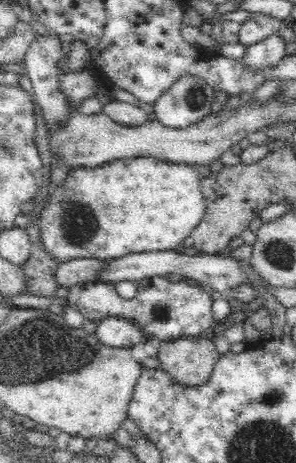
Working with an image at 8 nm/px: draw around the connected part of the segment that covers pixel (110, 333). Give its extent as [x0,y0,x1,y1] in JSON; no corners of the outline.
[96,316,148,348]

